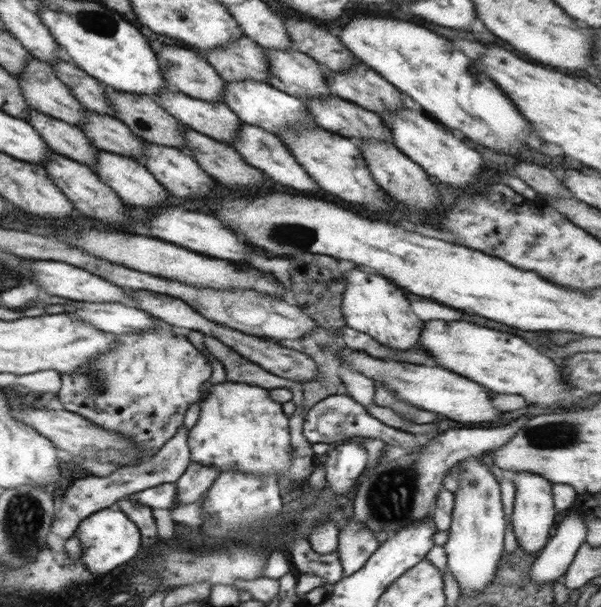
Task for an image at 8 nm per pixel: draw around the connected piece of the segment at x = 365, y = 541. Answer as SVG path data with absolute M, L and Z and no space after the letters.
M350 520L338 532L338 555L343 577L349 577L359 571L377 551L379 545L376 535L369 528Z

